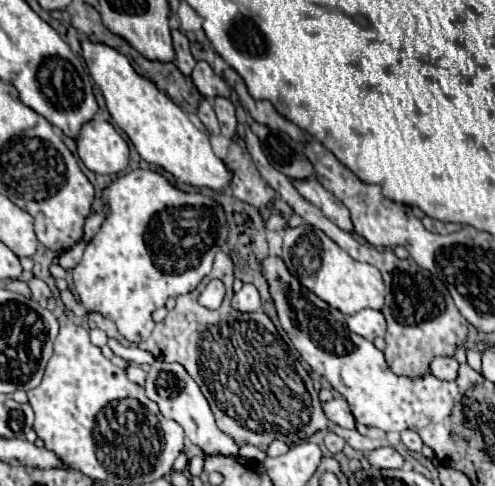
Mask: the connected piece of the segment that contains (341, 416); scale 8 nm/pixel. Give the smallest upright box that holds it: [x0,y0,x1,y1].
[322,397,356,429]

